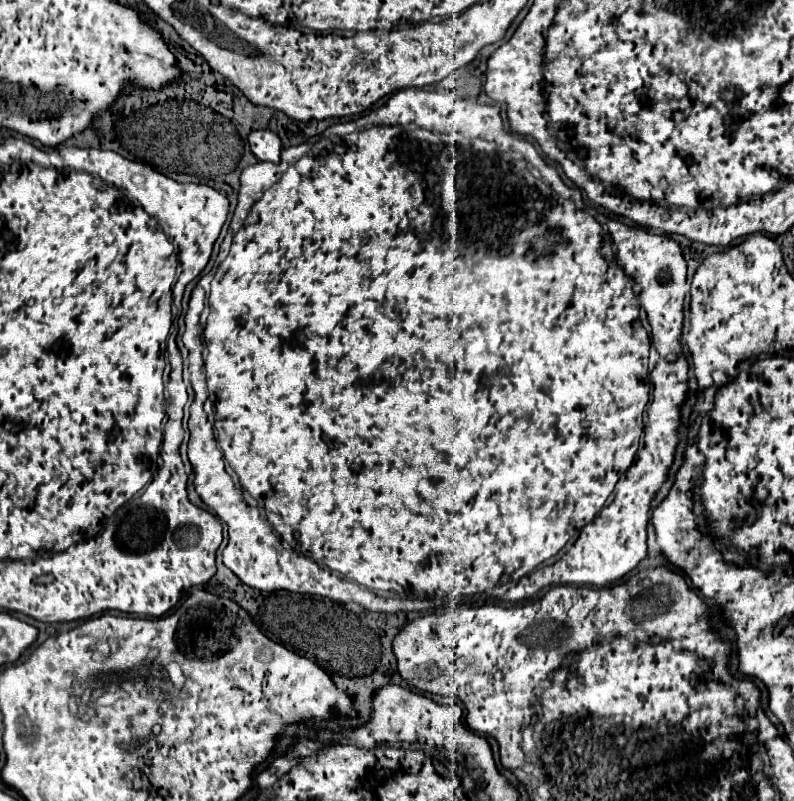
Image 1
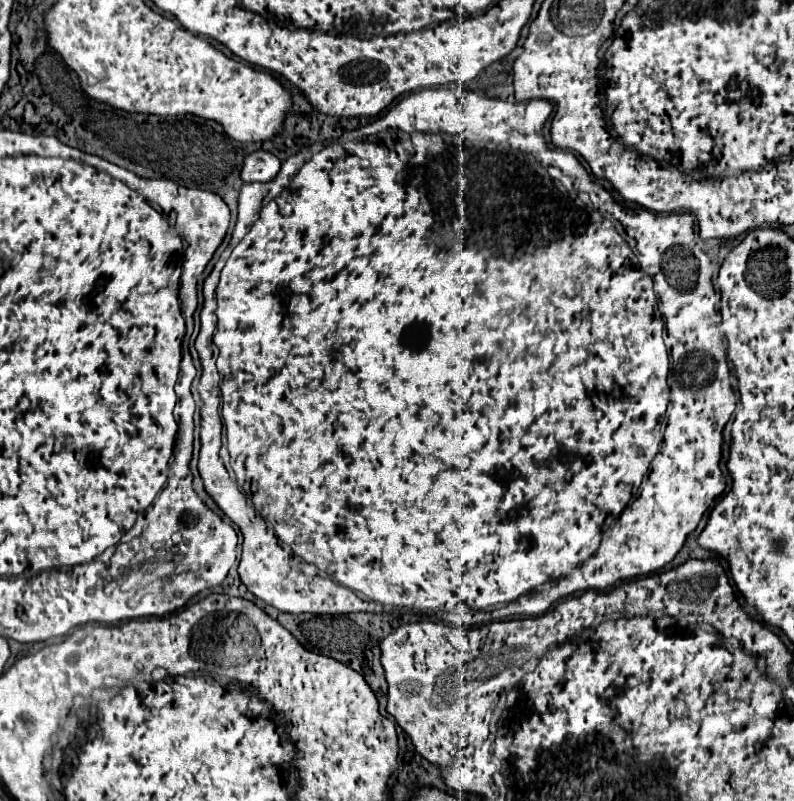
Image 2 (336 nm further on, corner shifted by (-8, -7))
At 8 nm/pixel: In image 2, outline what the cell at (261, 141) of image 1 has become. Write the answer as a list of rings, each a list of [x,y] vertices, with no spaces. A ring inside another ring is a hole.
[[[258,149],[258,151],[250,153],[250,155],[244,159],[242,181],[246,181],[246,183],[272,181],[278,171],[280,171],[280,159],[278,159],[276,155],[272,155],[270,151]]]

